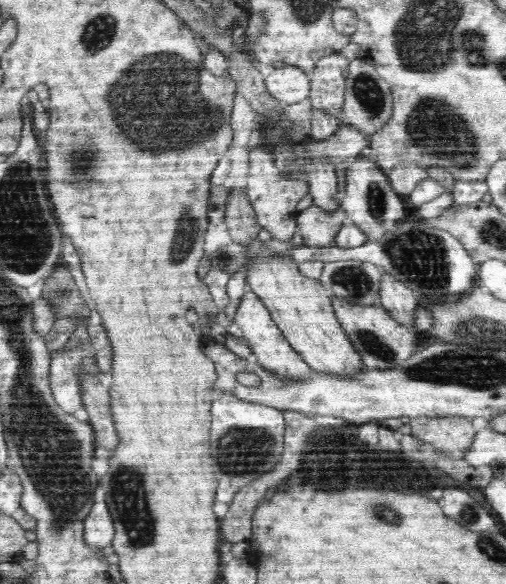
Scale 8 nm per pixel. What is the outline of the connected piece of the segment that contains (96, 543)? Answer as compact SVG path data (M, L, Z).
M105 502L93 504L93 510L85 518L84 524L84 538L87 546L110 550L113 538L115 537L113 522Z

